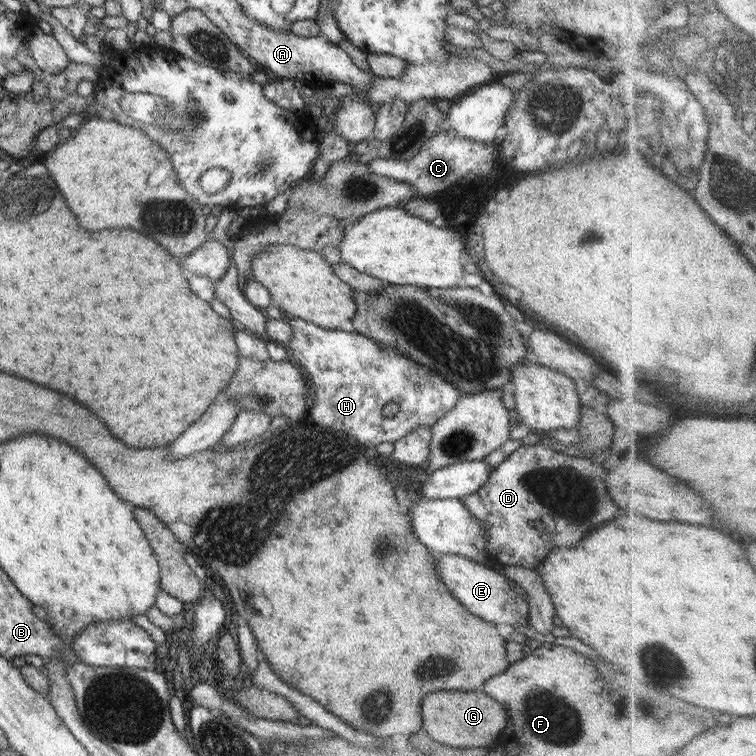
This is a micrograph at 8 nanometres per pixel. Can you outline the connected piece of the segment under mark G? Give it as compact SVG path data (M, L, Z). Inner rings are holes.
M432 692L422 700L423 728L440 744L456 748L486 748L508 724L507 712L484 692Z

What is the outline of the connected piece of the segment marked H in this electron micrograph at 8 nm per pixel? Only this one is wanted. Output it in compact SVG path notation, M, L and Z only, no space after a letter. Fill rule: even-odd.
M284 316L284 319L292 329L290 340L283 344L289 359L310 376L309 384L312 386L312 392L309 398L309 410L312 420L320 426L344 432L356 438L360 444L378 446L382 442L395 443L421 426L431 427L444 414L454 409L462 395L455 386L436 376L434 372L428 372L428 368L410 360L397 348L391 346L384 348L375 340L356 332L322 328L320 325L296 317ZM389 402L395 402L400 407L394 416L384 418L382 408Z

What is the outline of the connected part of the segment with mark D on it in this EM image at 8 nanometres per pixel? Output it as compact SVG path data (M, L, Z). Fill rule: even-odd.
M546 439L542 443L522 444L490 471L487 481L476 492L463 496L461 501L481 522L485 532L485 549L496 565L534 569L549 552L580 542L590 530L622 512L606 490L604 478L608 465L594 463L588 455L577 457L557 452Z

